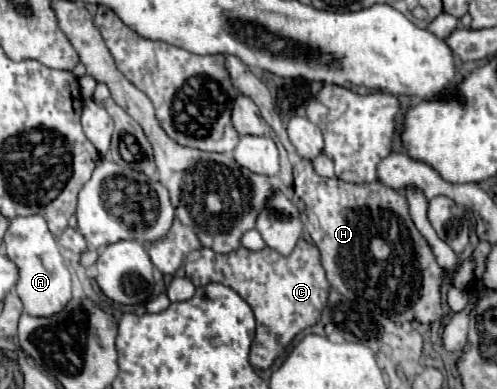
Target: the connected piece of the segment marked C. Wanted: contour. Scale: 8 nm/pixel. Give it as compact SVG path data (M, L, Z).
M300 240L290 256L282 256L272 248L258 252L238 248L228 254L216 254L210 248L194 250L184 262L186 276L194 286L220 282L236 290L246 300L256 316L256 338L250 348L250 364L254 370L266 370L290 346L294 336L308 326L320 322L328 302L330 284L320 264L320 254L314 244Z

